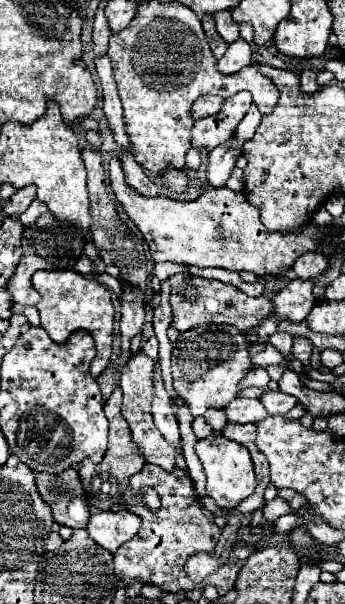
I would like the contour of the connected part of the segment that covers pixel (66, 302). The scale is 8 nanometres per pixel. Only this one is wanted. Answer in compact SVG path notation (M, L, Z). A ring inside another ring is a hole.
M38 270L32 276L32 286L40 294L40 302L36 304L40 312L40 326L48 332L48 336L62 344L70 338L74 330L88 330L96 342L96 356L92 360L92 376L96 378L108 364L112 354L112 338L114 338L114 304L110 292L98 284L96 280L76 272L76 270Z

